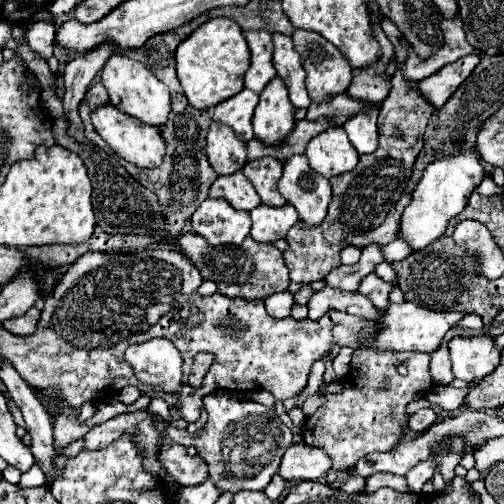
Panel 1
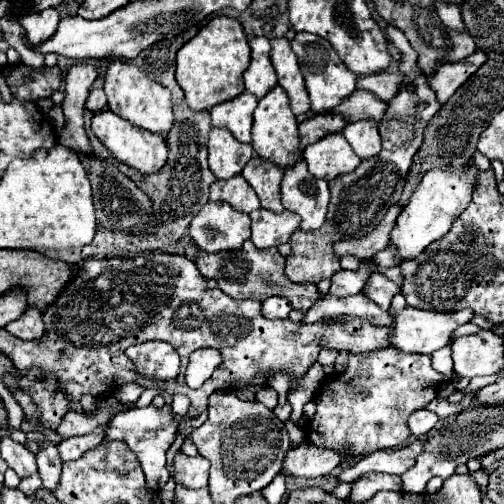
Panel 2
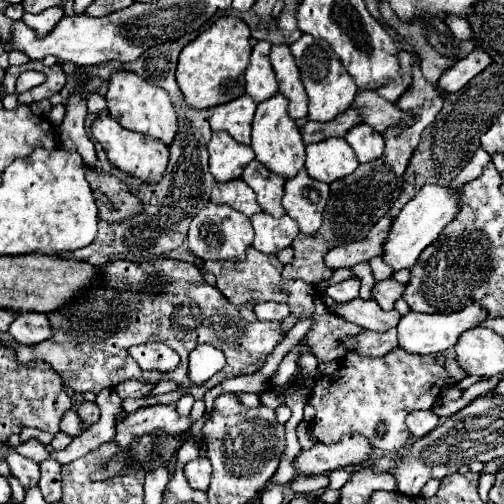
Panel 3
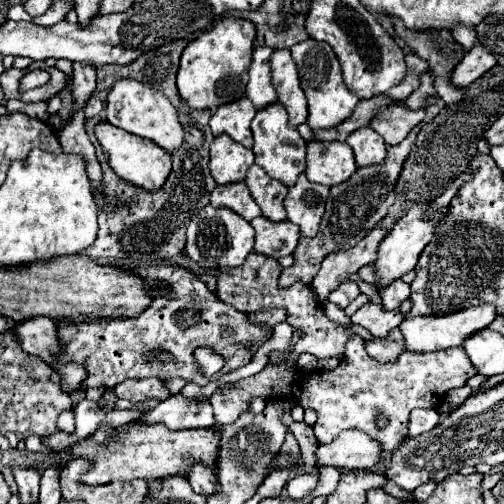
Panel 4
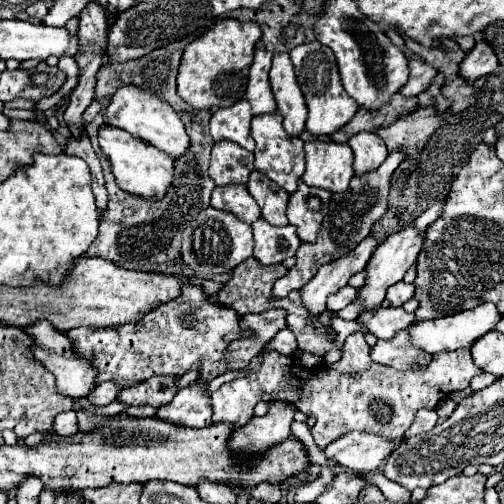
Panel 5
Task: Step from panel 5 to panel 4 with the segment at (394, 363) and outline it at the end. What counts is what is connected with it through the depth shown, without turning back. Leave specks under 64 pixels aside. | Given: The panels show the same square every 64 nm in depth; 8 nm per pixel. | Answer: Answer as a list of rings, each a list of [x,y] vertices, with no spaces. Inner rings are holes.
[[[396,328],[386,338],[372,338],[366,342],[366,352],[378,362],[392,362],[396,356],[400,356],[400,352],[406,352],[404,336]]]

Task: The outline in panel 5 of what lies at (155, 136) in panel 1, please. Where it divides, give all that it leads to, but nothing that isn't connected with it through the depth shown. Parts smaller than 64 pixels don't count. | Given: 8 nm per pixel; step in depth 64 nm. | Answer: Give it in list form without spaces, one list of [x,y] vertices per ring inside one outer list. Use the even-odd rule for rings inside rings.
[[[114,126],[100,128],[100,148],[102,148],[102,154],[110,160],[116,184],[124,192],[130,192],[146,200],[160,200],[166,196],[174,180],[174,160],[166,152],[160,152],[152,144],[146,144],[144,140],[134,138],[132,134],[118,130]]]

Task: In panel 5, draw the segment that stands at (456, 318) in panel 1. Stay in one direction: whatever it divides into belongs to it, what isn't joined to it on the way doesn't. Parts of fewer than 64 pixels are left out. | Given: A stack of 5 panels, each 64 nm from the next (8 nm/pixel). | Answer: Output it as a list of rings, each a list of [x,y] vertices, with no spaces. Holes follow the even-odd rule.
[[[492,302],[480,304],[472,310],[464,310],[458,312],[454,316],[446,316],[446,318],[436,318],[436,320],[426,320],[426,322],[416,322],[412,324],[412,328],[408,328],[412,344],[422,348],[424,352],[436,354],[436,352],[452,352],[452,350],[460,350],[460,348],[470,348],[480,336],[484,336],[486,332],[494,330],[494,326],[500,320],[500,312]]]

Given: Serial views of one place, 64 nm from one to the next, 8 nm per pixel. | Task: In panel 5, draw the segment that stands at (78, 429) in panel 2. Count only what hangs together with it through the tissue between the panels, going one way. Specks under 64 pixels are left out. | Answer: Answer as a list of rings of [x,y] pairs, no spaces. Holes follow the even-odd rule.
[[[62,412],[60,416],[56,416],[52,430],[58,436],[72,436],[76,434],[76,412]]]

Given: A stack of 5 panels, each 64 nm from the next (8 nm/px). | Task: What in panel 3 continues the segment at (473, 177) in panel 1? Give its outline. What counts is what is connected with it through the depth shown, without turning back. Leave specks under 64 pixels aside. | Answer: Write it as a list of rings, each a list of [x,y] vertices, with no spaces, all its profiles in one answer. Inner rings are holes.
[[[426,184],[416,194],[416,198],[410,200],[402,208],[402,212],[396,216],[396,220],[392,222],[388,240],[384,242],[382,258],[392,268],[392,272],[398,272],[402,268],[412,268],[412,264],[416,264],[420,252],[438,238],[438,234],[446,228],[446,224],[450,220],[454,220],[456,212],[458,212],[458,192],[450,194],[448,186]]]

